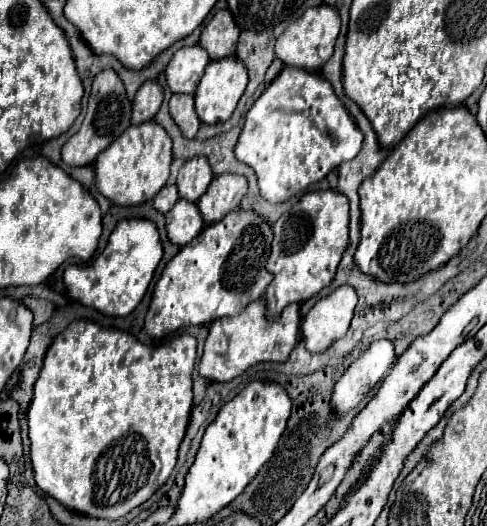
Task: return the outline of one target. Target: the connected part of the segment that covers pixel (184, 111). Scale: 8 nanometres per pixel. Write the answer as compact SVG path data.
M172 94L170 98L170 114L174 122L180 126L182 134L186 138L194 138L200 126L196 108L194 108L194 96L190 94Z

